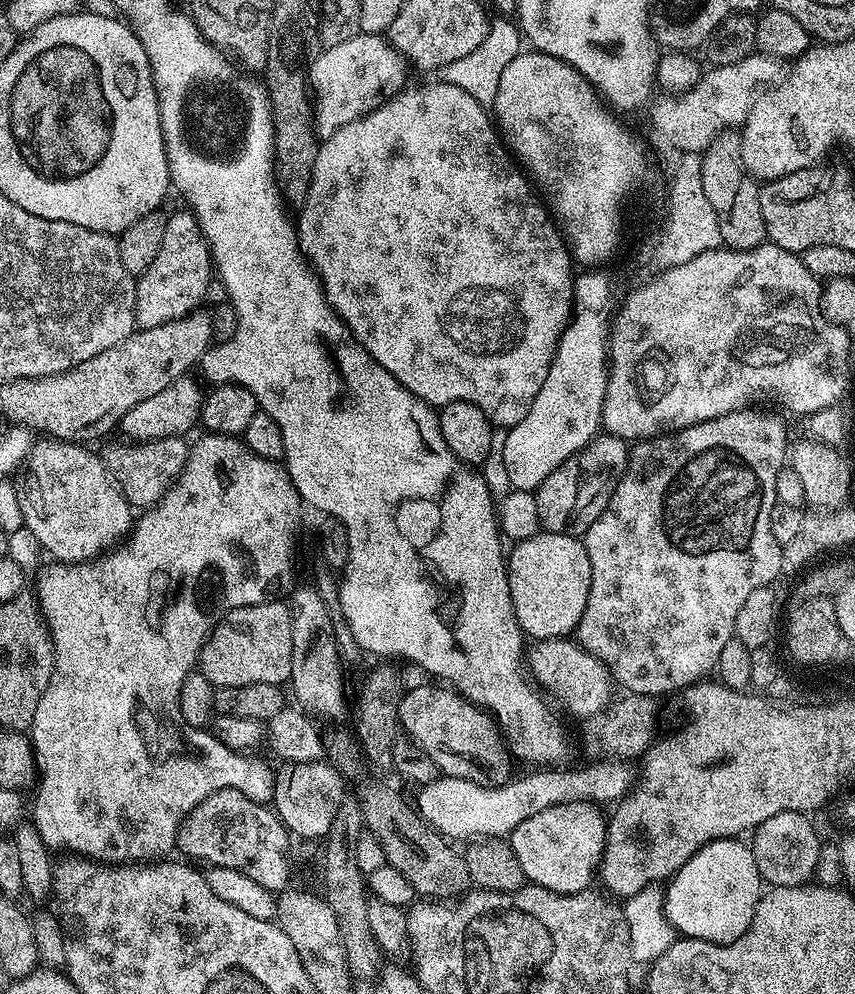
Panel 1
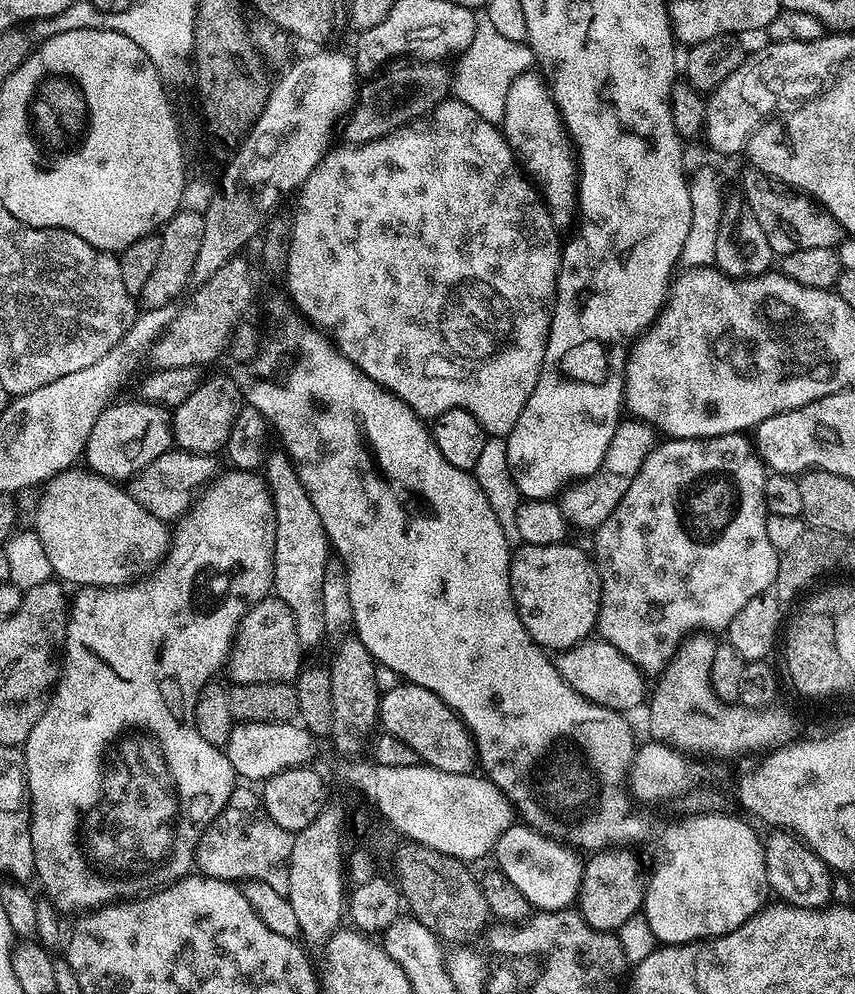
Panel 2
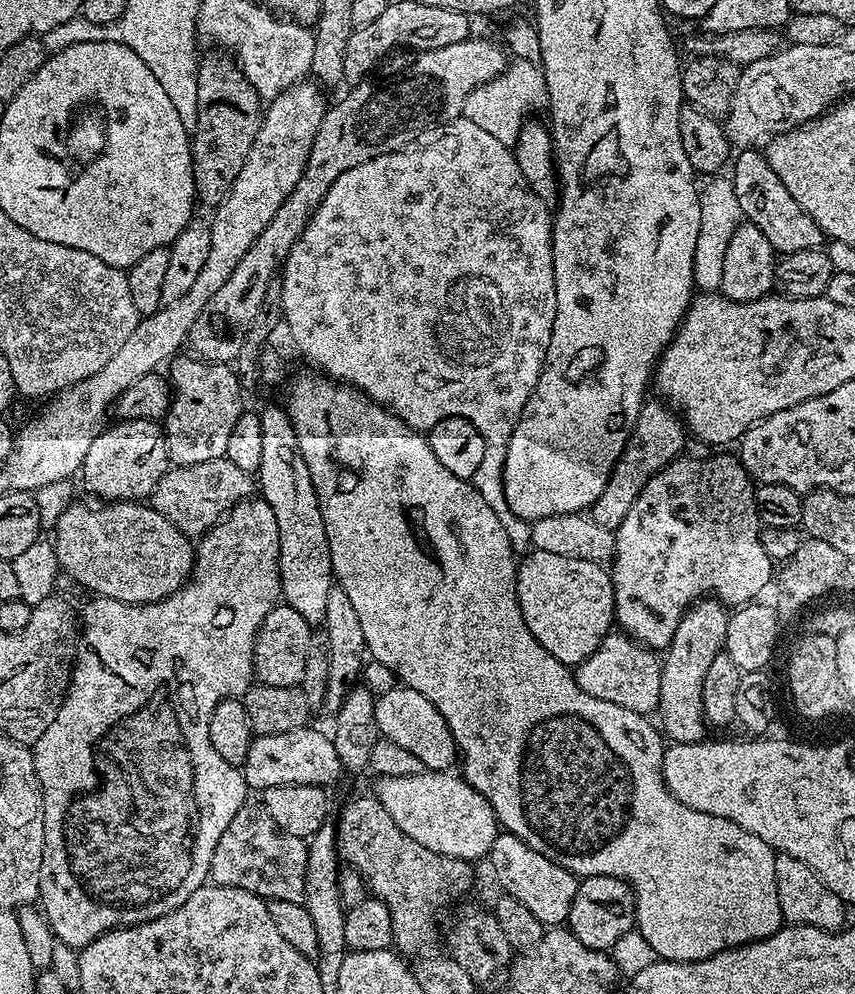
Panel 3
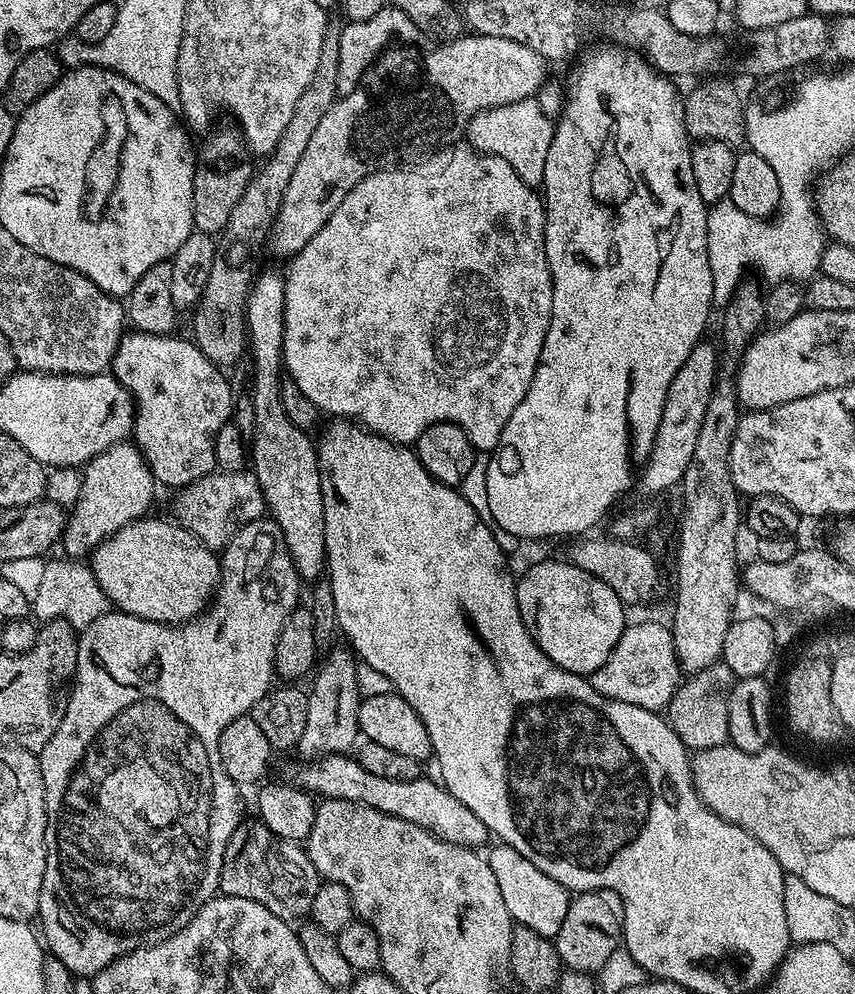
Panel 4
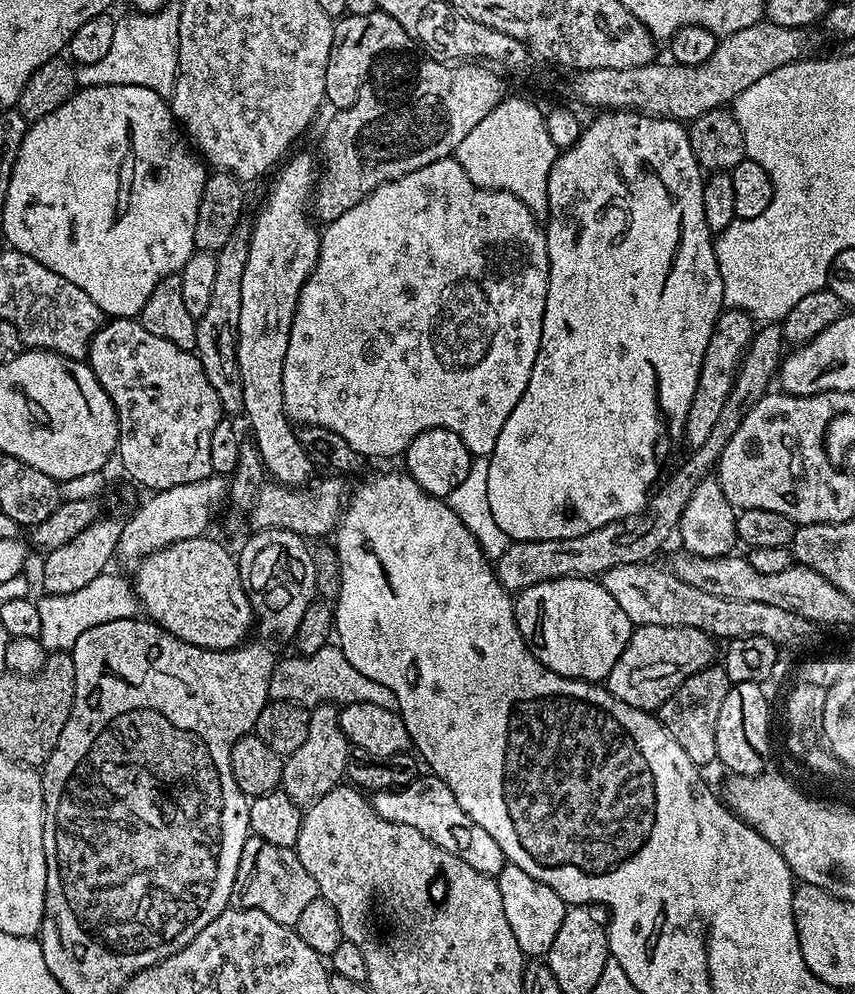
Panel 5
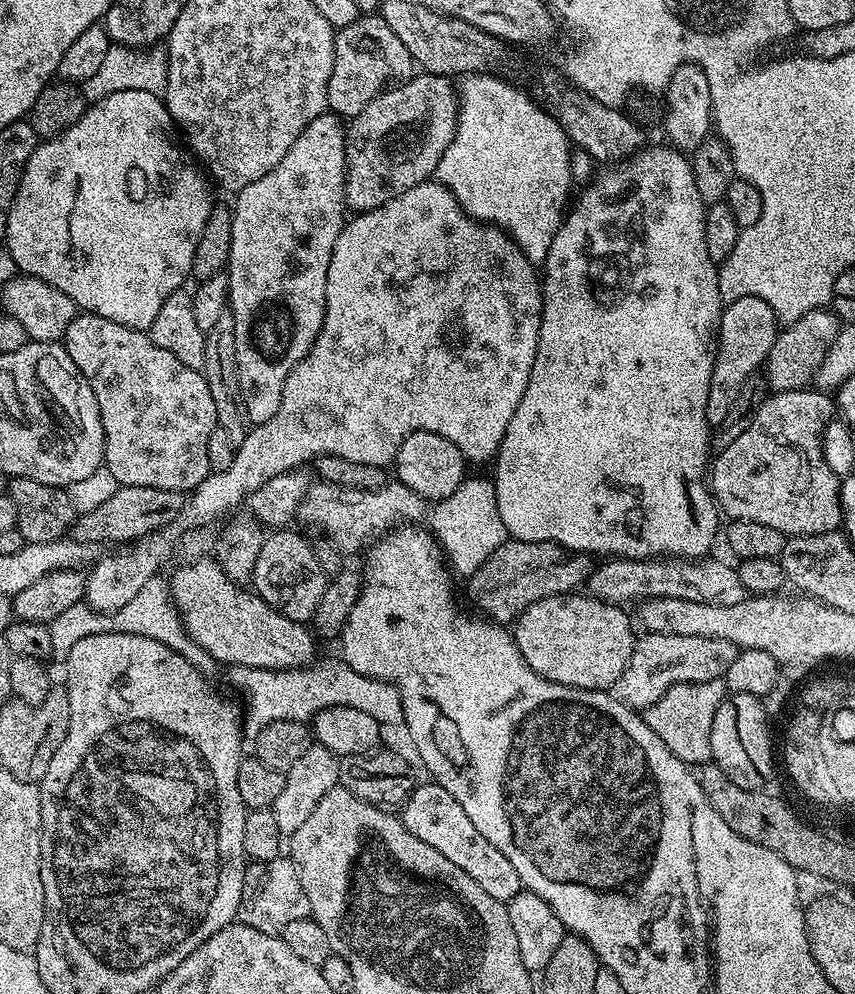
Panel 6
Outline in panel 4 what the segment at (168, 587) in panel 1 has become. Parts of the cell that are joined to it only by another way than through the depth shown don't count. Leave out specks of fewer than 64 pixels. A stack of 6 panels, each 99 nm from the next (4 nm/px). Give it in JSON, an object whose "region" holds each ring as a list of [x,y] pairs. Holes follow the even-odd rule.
{"region":[[[261,518],[239,528],[232,536],[232,539],[228,541],[228,545],[222,549],[222,555],[220,556],[220,584],[216,588],[216,595],[212,597],[208,607],[199,616],[195,616],[192,620],[187,620],[184,624],[159,624],[153,620],[143,620],[119,610],[109,610],[102,613],[96,620],[90,622],[87,628],[79,633],[78,639],[80,645],[78,646],[76,675],[68,697],[66,714],[62,718],[60,725],[54,730],[50,742],[46,742],[46,746],[38,754],[40,769],[42,770],[42,782],[46,790],[46,818],[48,819],[46,822],[46,874],[42,878],[38,921],[40,920],[41,925],[39,924],[39,927],[42,929],[42,940],[46,945],[47,951],[58,962],[62,962],[63,966],[68,967],[73,977],[91,978],[96,976],[106,966],[110,966],[110,962],[114,962],[120,956],[125,956],[128,952],[135,950],[135,948],[160,944],[166,938],[178,934],[178,930],[182,930],[182,926],[186,926],[190,922],[190,918],[194,918],[194,914],[198,914],[200,907],[220,892],[220,875],[222,874],[222,862],[226,854],[228,839],[230,838],[230,834],[234,834],[234,830],[239,826],[242,819],[242,813],[240,813],[240,793],[242,792],[238,785],[231,780],[230,775],[226,774],[226,770],[223,769],[222,758],[219,756],[218,750],[219,735],[235,719],[238,719],[240,716],[249,715],[252,707],[273,687],[278,634],[284,629],[284,623],[292,617],[292,611],[301,603],[300,587],[302,587],[302,581],[298,573],[296,573],[294,562],[290,558],[290,550],[286,546],[286,538],[282,538],[282,530],[276,525],[275,520]]]}

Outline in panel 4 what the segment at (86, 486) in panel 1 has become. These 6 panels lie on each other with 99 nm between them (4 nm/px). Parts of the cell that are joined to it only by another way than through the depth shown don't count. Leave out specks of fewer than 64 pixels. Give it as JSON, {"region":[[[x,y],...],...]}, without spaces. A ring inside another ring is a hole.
{"region":[[[141,518],[103,540],[90,557],[90,567],[109,601],[119,611],[159,624],[184,624],[208,607],[220,584],[220,556],[179,522]]]}

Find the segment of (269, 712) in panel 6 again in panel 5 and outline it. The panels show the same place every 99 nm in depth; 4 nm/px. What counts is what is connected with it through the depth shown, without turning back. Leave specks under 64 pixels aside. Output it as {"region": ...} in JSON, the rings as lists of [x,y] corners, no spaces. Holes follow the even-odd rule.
{"region":[[[329,644],[315,654],[308,656],[296,654],[293,657],[286,659],[283,657],[276,663],[268,691],[272,700],[290,701],[307,708],[329,702],[340,706],[354,702],[373,702],[382,709],[395,711],[397,699],[394,692],[380,682],[373,682],[359,673],[350,662],[346,661],[346,656],[342,654],[339,645]]]}

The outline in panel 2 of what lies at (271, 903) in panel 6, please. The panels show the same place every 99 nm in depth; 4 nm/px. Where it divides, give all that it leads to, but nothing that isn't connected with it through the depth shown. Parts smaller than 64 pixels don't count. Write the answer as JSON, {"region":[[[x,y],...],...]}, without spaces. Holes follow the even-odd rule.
{"region":[[[255,787],[233,788],[226,806],[198,842],[195,867],[201,876],[233,882],[257,880],[273,890],[287,893],[293,833],[274,822],[264,808],[261,793],[252,788]]]}

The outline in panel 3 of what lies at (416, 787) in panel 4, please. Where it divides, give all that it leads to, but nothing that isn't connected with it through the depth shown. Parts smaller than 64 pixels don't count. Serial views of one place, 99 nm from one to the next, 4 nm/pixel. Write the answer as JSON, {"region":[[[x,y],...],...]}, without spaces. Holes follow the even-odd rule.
{"region":[[[313,726],[290,730],[286,734],[256,736],[249,746],[249,753],[242,765],[244,781],[252,790],[263,790],[278,786],[312,786],[323,789],[332,784],[342,769],[331,735],[319,732]]]}

